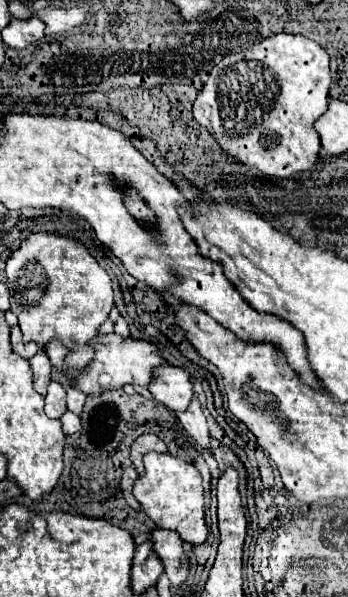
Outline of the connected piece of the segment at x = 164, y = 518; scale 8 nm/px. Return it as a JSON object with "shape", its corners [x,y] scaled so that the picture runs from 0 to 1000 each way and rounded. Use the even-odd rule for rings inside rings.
{"shape":[[[466,759],[414,762],[420,796],[408,796],[385,812],[385,832],[402,839],[414,859],[466,886],[494,886],[517,896],[529,910],[580,913],[598,896],[586,876],[586,832],[580,832],[580,799],[557,779]]]}

